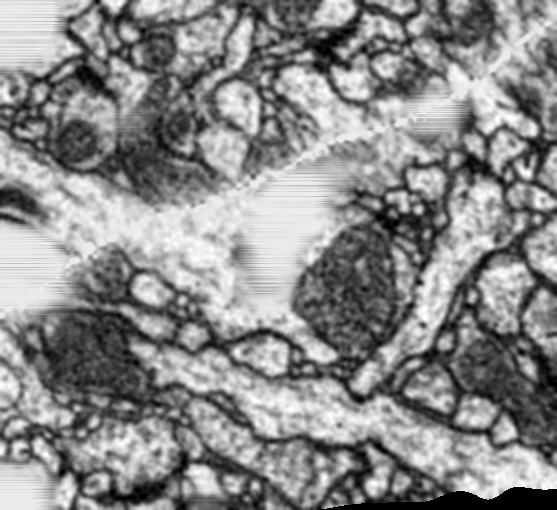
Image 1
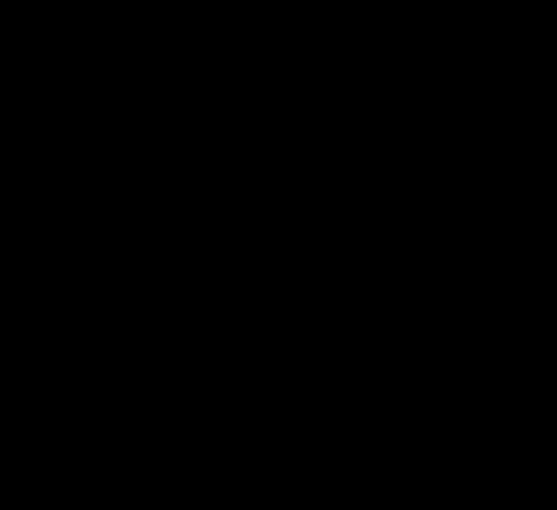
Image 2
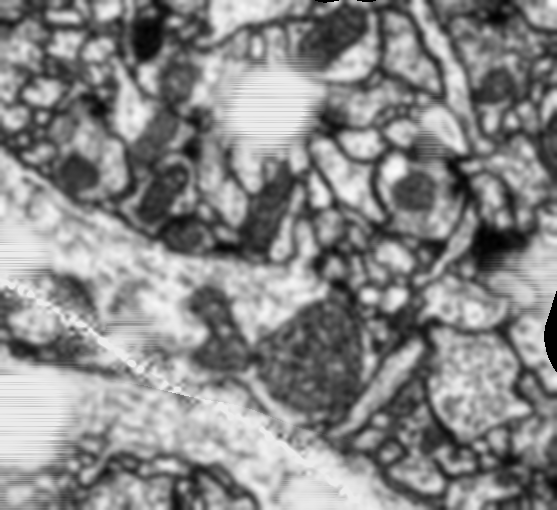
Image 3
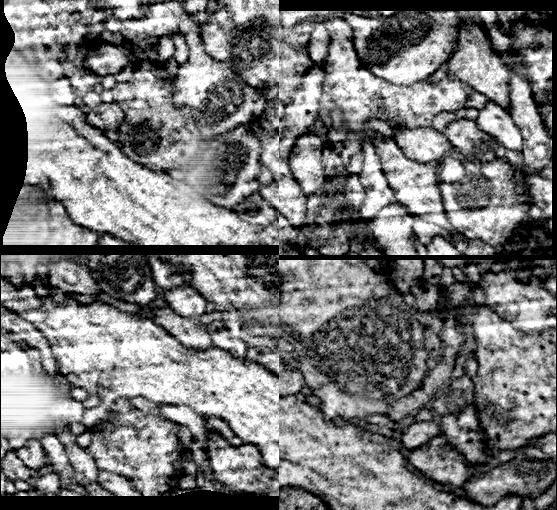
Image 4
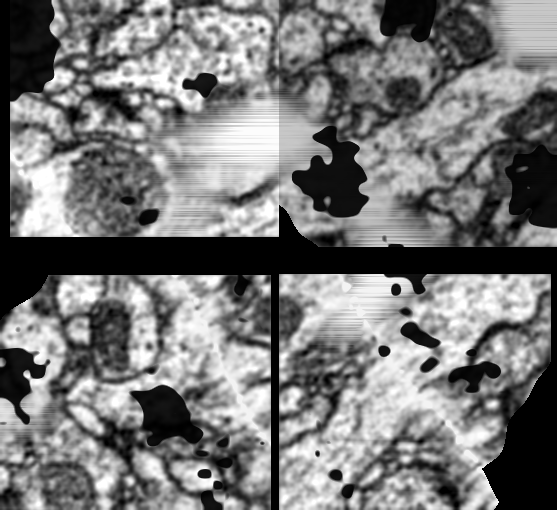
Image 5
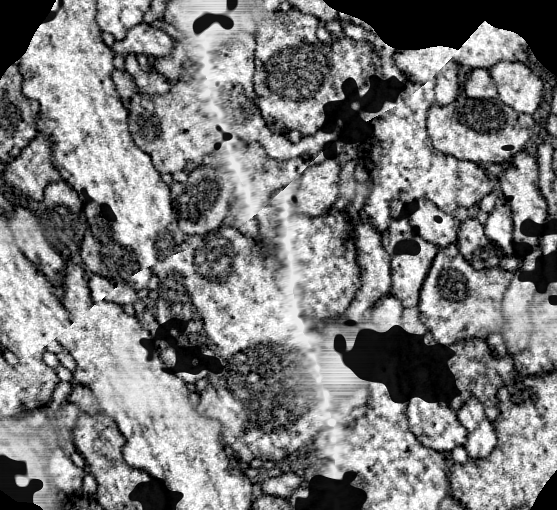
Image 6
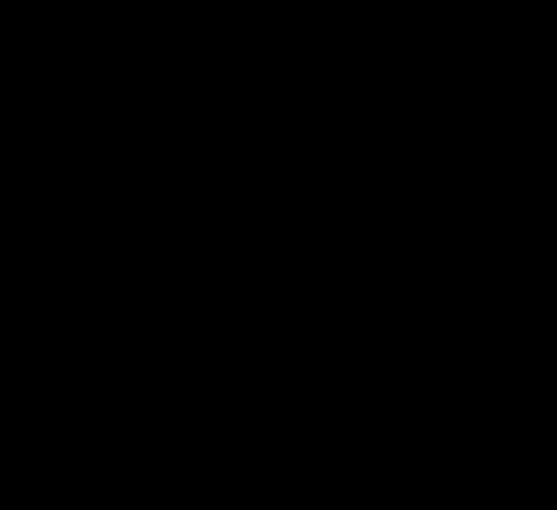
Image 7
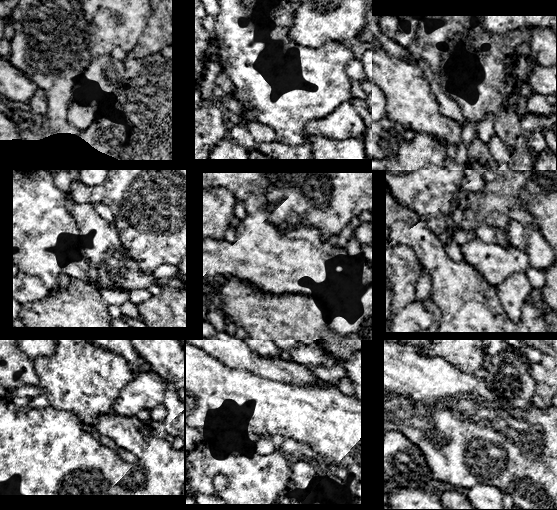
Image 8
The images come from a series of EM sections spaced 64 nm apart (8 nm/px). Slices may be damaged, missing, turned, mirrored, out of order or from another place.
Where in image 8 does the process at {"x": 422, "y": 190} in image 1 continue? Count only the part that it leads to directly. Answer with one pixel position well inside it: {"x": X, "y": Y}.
{"x": 146, "y": 393}

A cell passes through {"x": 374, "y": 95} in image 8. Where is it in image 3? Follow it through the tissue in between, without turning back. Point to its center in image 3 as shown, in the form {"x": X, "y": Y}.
{"x": 436, "y": 118}

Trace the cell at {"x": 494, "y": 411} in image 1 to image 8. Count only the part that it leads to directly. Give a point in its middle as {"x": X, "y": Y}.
{"x": 102, "y": 76}

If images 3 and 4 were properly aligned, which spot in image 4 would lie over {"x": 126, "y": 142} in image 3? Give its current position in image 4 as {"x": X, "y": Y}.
{"x": 194, "y": 110}

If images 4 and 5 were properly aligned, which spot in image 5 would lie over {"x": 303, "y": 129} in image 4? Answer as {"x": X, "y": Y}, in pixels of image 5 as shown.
{"x": 157, "y": 464}

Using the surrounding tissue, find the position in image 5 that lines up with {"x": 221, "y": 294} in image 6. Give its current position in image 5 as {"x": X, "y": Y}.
{"x": 304, "y": 310}

